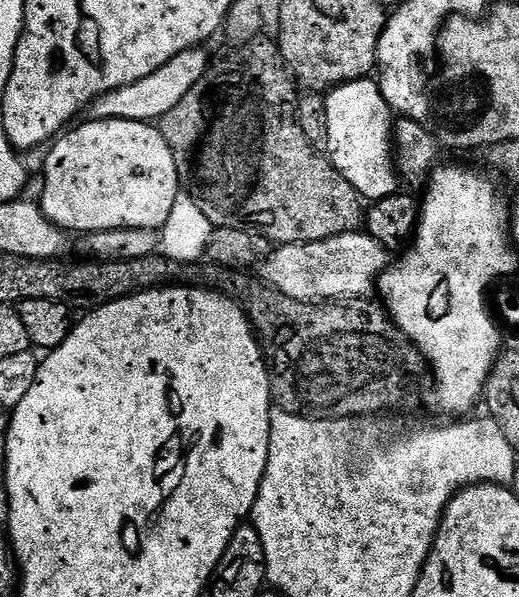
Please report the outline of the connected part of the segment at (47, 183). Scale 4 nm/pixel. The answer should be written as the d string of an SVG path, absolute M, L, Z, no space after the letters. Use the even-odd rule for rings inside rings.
M87 119L84 125L78 125L46 150L47 162L41 169L43 214L59 229L72 234L90 235L114 229L162 230L181 192L177 163L162 133L146 121Z

